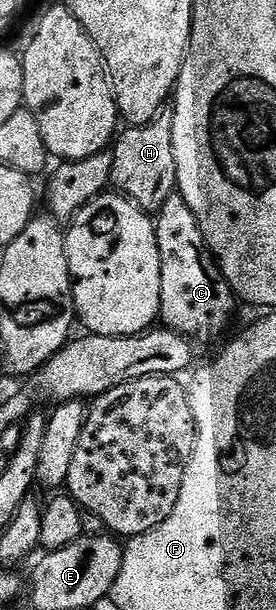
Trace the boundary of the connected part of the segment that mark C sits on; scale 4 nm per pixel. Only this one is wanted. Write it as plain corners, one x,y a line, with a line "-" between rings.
175,193
168,196
164,208
156,215
158,227
158,247
160,248
160,322
165,329
175,330
186,338
216,338
230,322
234,314
236,295
224,280
222,269
214,260
214,255
206,247
204,236
192,208

